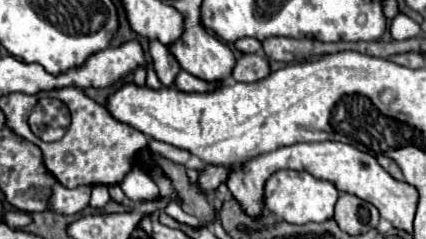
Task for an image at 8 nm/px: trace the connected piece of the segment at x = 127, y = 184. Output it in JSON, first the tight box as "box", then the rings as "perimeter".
{"box":[119,168,159,200],"perimeter":[[[133,168],[119,186],[125,192],[125,196],[129,196],[131,200],[157,200],[159,198],[159,188],[139,168]]]}

